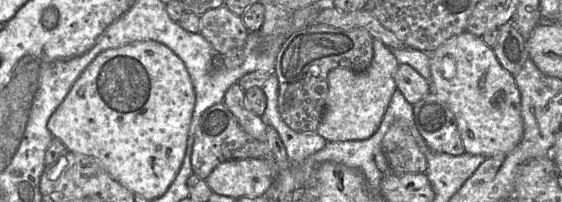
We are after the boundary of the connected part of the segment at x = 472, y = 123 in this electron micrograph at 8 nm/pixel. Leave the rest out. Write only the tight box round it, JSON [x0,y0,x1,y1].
[429,31,524,158]

